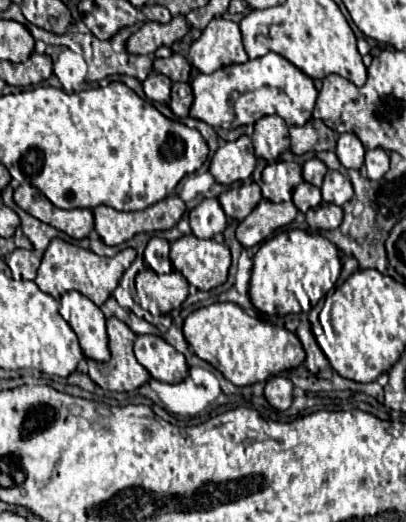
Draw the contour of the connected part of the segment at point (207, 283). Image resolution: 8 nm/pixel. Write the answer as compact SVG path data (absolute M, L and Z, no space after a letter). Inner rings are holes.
M194 234L170 244L174 268L198 290L212 290L226 282L230 250L216 240L200 240Z

